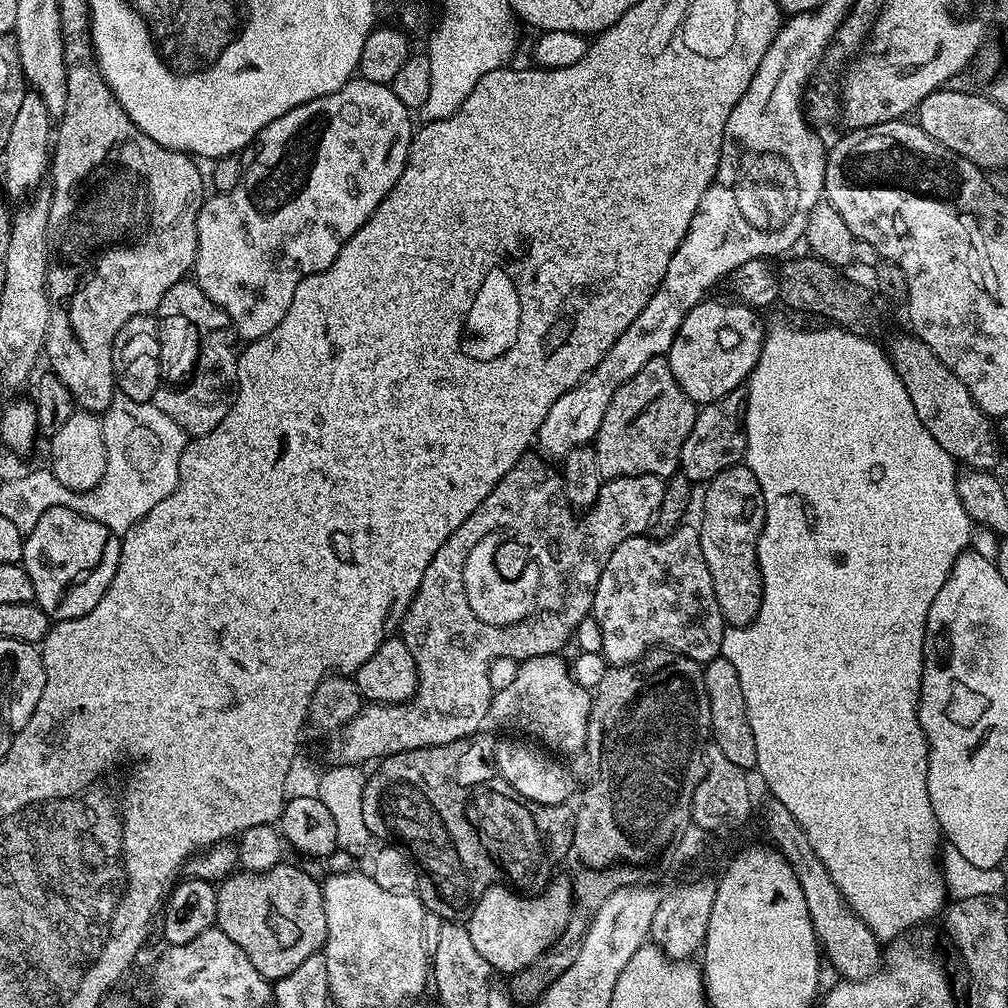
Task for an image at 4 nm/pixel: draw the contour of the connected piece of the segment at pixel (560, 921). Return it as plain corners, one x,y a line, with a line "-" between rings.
567,879
555,880
543,889
544,896
519,894
506,886
493,886
472,905
466,920
468,933
478,954
497,973
519,974
568,931
568,921
574,915
572,885

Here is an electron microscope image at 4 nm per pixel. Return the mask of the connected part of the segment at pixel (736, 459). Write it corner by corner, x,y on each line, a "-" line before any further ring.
743,387
735,388
721,400
713,404
703,405
697,411
696,421
682,446
679,471
687,480
707,482
713,480
722,470
733,468
741,463
746,450
746,434
744,433
744,406
746,392

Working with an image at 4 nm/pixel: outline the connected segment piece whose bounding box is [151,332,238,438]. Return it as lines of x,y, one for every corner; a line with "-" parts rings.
211,332
200,339
200,349
192,374
179,386
161,386
151,403
156,405
166,418
174,418
178,426
189,437
210,434
226,418
236,400
238,382
238,352
228,345
228,340
220,332

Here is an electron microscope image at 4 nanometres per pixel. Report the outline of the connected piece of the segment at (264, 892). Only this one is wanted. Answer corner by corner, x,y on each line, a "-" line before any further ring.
289,862
276,864
265,872
237,871
227,877
217,887
218,910
216,911
215,927
230,938
238,946
242,946
246,958
254,965
254,970
262,974
264,979
275,982
286,978
290,970
295,970
306,962
306,958
317,955
323,949
328,931
326,930
326,906
324,905
324,889
321,881
315,880
308,872
295,868

